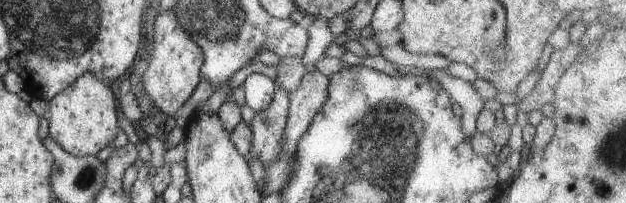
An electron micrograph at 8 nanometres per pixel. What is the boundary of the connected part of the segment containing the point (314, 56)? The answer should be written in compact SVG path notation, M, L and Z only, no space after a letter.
M314 17L314 22L308 27L308 46L301 61L306 72L313 72L317 61L327 57L326 49L332 44L333 34L329 28L329 20L324 17Z

